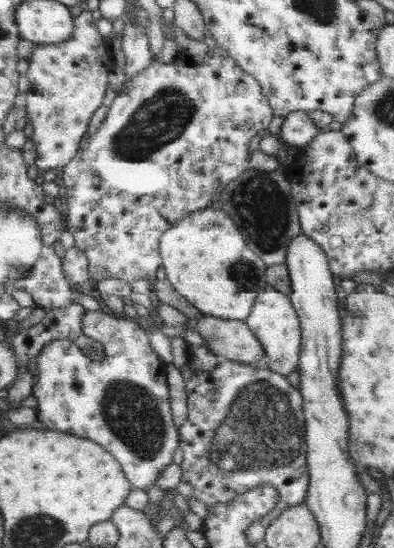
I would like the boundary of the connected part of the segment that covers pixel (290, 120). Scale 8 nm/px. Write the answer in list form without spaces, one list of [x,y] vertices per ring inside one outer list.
[[[304,111],[291,112],[279,120],[276,130],[285,143],[301,148],[309,146],[309,142],[313,142],[322,133],[313,117]]]

